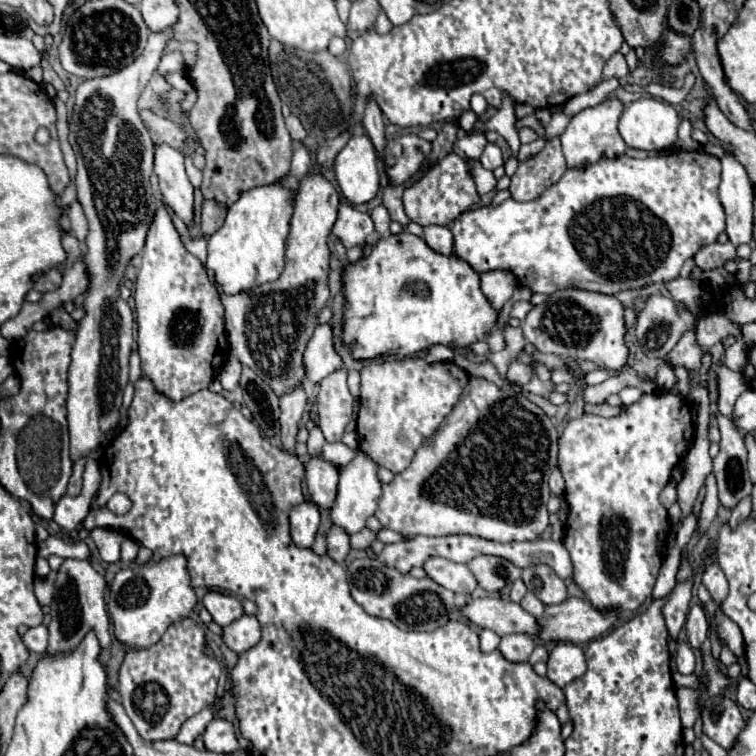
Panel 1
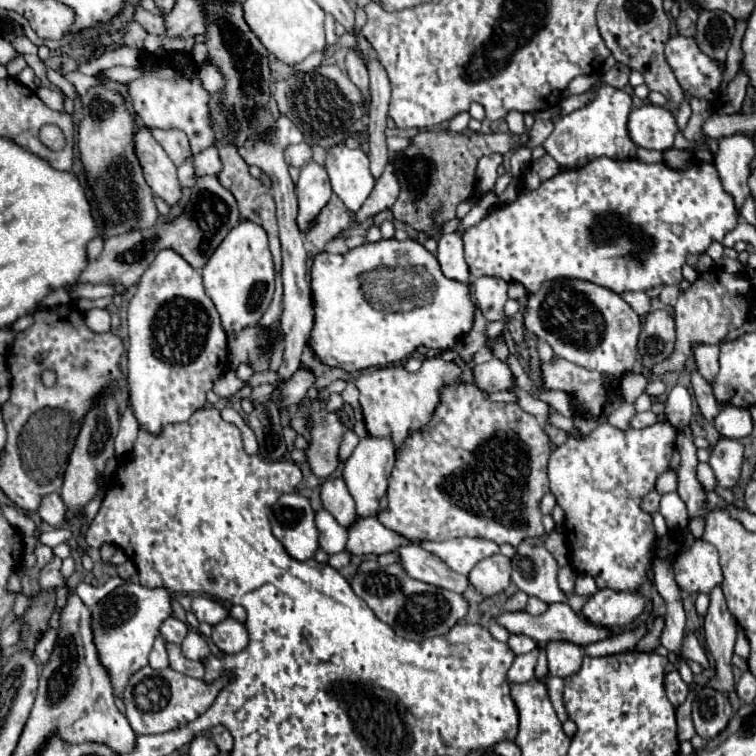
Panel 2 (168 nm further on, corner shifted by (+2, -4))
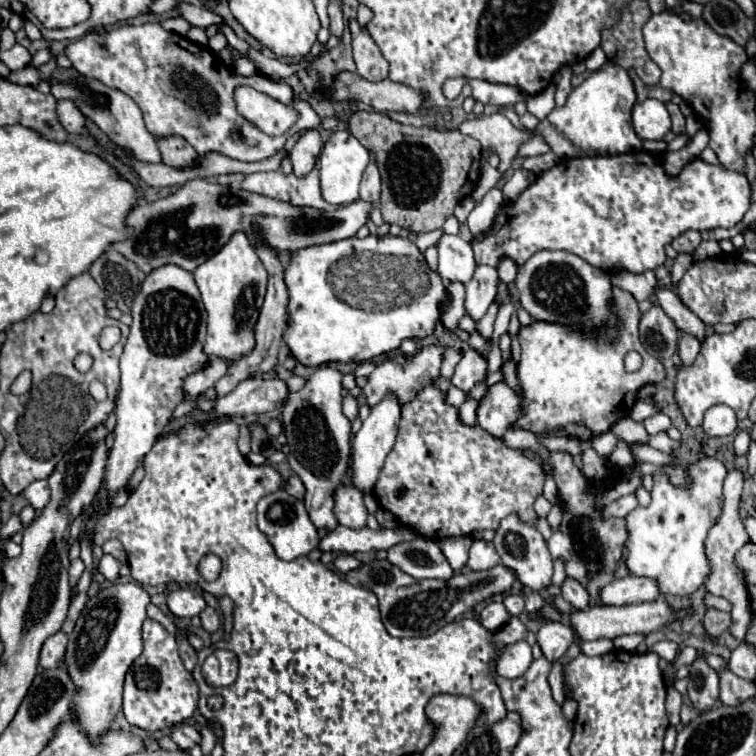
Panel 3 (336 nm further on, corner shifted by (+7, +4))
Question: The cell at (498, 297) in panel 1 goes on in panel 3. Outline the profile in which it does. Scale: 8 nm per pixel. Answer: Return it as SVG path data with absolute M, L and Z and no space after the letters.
M478 265L470 283L466 283L466 311L472 319L482 319L496 299L498 271L490 265Z

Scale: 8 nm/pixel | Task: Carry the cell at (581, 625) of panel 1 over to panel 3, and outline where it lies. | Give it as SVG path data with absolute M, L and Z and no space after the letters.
M628 575L624 579L614 579L600 591L600 601L604 605L630 605L656 601L660 597L658 585L648 577Z

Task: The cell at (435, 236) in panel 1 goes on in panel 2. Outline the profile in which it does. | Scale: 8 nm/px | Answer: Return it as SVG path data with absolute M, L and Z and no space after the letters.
M443 233L439 237L437 259L445 277L461 283L471 283L471 273L463 257L463 239L459 233Z

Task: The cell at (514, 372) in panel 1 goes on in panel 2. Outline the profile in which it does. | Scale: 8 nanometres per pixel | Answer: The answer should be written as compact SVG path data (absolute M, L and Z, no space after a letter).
M491 359L487 363L473 367L473 383L481 391L487 391L487 393L505 391L513 383L513 373L511 373L511 369L507 367L505 361Z

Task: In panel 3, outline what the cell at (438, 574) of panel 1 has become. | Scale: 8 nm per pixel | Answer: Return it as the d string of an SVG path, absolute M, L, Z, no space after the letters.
M418 537L416 541L400 543L388 549L388 561L400 567L414 579L442 579L448 581L454 571L432 539Z

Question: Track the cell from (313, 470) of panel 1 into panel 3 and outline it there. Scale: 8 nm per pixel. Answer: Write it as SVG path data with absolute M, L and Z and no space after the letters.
M338 485L338 489L334 491L334 515L340 525L346 525L350 529L362 529L368 517L362 493L350 485Z

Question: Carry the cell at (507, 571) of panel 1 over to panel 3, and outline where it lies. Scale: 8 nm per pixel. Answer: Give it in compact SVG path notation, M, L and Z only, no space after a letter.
M474 539L468 555L470 555L468 567L472 571L486 571L486 569L492 569L500 563L500 555L498 555L496 547L488 541L482 541L482 539Z

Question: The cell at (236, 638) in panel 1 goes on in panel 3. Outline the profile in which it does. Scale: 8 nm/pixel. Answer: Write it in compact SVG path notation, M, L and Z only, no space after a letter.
M206 607L206 609L200 613L200 619L202 619L202 627L204 627L208 633L214 633L214 631L220 629L220 617L218 617L216 609Z

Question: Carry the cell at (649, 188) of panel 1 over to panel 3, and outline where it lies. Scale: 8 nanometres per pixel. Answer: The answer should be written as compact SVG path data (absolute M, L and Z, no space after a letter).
M642 153L624 155L594 155L576 157L556 163L552 169L540 173L528 189L516 199L502 205L496 215L494 227L480 239L472 237L474 259L478 265L498 267L504 257L510 257L516 265L524 265L536 251L566 251L582 257L592 267L606 273L630 271L644 273L654 271L666 263L664 247L672 243L684 231L712 231L716 227L734 227L750 207L750 189L744 173L732 173L720 165L710 165L702 159L690 161L680 175L670 177L656 157Z

